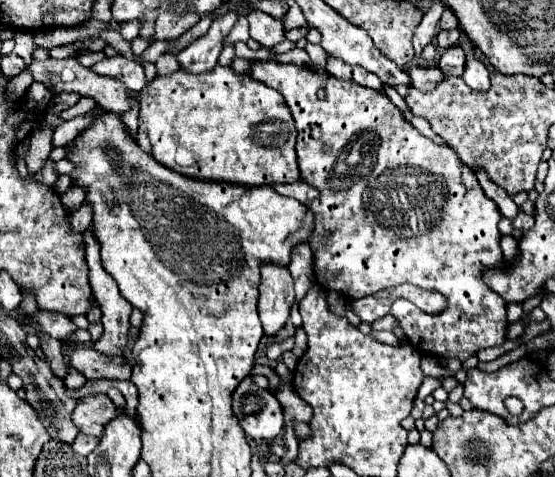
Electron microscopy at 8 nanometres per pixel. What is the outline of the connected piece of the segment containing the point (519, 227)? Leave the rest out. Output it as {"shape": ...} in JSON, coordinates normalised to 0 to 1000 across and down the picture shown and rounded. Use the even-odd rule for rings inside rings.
{"shape":[[[933,444],[933,453],[923,461],[923,478],[926,478],[923,495],[926,495],[930,503],[937,503],[937,495],[941,495],[948,482],[959,478],[959,453],[948,449],[948,444]]]}

